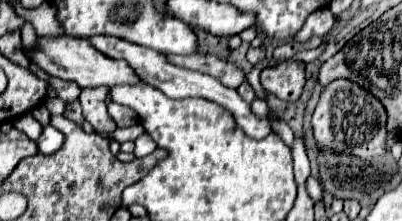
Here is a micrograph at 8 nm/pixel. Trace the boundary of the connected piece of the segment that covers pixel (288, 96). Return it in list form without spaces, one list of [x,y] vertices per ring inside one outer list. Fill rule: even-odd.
[[[286,60],[274,68],[266,68],[260,74],[260,82],[264,90],[278,96],[286,102],[296,102],[302,96],[306,78],[304,78],[304,64]]]

